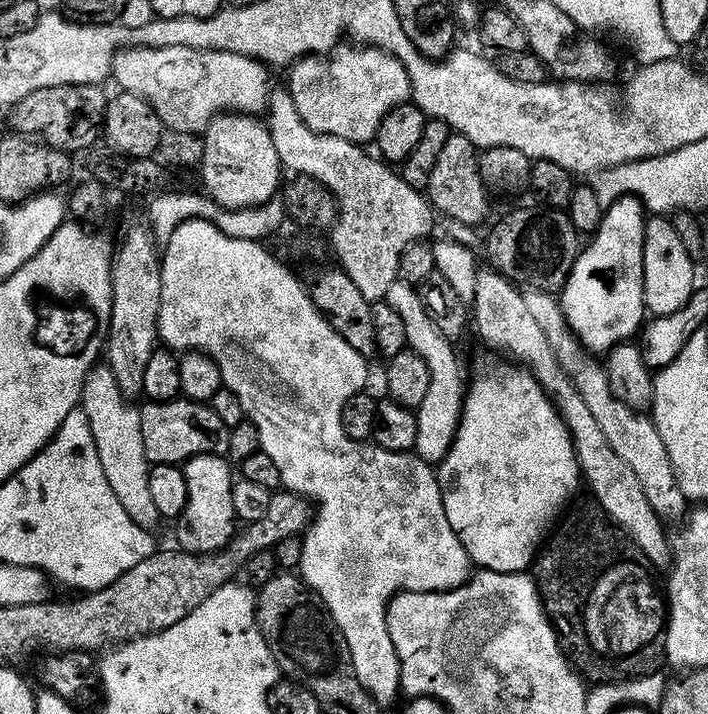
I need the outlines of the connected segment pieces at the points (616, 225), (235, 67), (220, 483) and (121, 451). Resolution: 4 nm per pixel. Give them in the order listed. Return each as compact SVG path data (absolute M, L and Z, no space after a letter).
M622 196L619 200L615 200L613 204L607 205L603 209L600 217L600 225L597 226L595 232L591 233L588 245L579 249L574 266L570 270L570 274L567 276L567 280L561 288L558 299L562 314L569 326L570 331L577 337L586 350L591 353L601 354L607 353L613 346L619 344L619 342L627 341L632 338L632 334L639 328L644 316L646 317L646 307L644 303L644 274L643 274L643 234L644 223L646 221L646 209L643 203L636 196Z
M129 46L116 53L112 61L111 79L120 83L119 87L126 92L133 92L142 98L146 98L146 102L150 102L150 106L154 106L154 110L158 114L158 118L164 124L165 129L174 132L194 132L203 133L207 128L212 117L220 115L221 112L243 112L245 114L260 114L267 109L268 97L270 95L270 87L268 88L268 72L259 60L254 60L250 56L242 54L230 54L229 52L219 52L218 50L194 50L190 46L162 46L161 48L142 48L139 46Z
M211 452L190 457L182 467L186 478L186 506L180 522L184 524L175 525L176 540L180 543L177 545L185 552L219 552L238 531L232 493L233 465L221 453Z
M93 366L84 380L82 407L86 418L90 418L90 434L94 434L94 446L98 446L98 462L102 462L102 474L114 490L114 498L122 502L122 510L138 526L152 530L158 523L154 501L150 498L148 481L149 463L146 450L142 450L142 426L140 409L128 408L129 401L119 389L114 374L107 366Z

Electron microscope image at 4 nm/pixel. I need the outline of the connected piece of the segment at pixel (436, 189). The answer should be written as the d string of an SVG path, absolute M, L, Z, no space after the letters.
M453 134L450 138L446 138L446 146L442 146L442 155L438 158L434 171L430 173L430 182L426 189L428 203L439 215L441 212L442 215L449 216L449 221L480 226L484 220L484 215L488 212L488 196L490 197L489 189L480 176L480 158L476 144L470 142L470 138L459 134Z

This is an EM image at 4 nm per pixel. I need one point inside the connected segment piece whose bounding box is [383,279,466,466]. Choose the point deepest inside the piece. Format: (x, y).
(438, 415)

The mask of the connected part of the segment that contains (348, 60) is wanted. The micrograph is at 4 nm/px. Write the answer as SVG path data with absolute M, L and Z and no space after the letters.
M341 43L327 54L301 56L287 69L286 90L294 98L294 106L310 130L353 142L372 142L385 114L411 97L410 78L402 62L389 52L347 43Z

